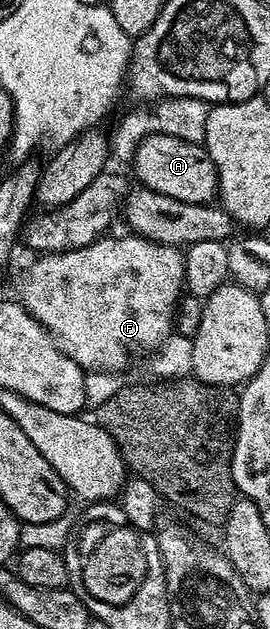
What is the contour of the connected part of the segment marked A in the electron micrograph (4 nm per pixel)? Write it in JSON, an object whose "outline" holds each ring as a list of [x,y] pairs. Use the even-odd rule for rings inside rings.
{"outline":[[[152,133],[144,137],[143,142],[135,148],[134,165],[135,177],[142,188],[152,189],[185,203],[206,205],[214,202],[219,192],[219,176],[213,159],[209,159],[202,144],[194,141]]]}

